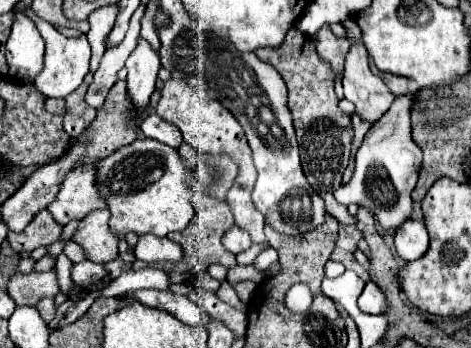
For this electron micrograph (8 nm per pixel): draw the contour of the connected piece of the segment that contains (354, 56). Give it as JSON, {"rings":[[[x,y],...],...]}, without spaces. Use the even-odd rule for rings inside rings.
{"rings":[[[349,20],[349,22],[343,22],[343,26],[345,26],[345,32],[347,32],[347,38],[353,40],[353,44],[351,44],[351,48],[349,48],[349,54],[347,54],[347,58],[345,58],[345,74],[343,74],[345,98],[355,104],[357,114],[359,114],[365,122],[371,122],[371,124],[373,124],[373,122],[377,122],[377,120],[389,110],[389,106],[393,104],[395,98],[393,98],[393,94],[389,92],[389,88],[385,86],[385,82],[383,82],[379,76],[371,74],[371,70],[369,70],[369,54],[367,54],[367,50],[365,50],[363,40],[361,40],[361,28],[357,26],[357,22]]]}

